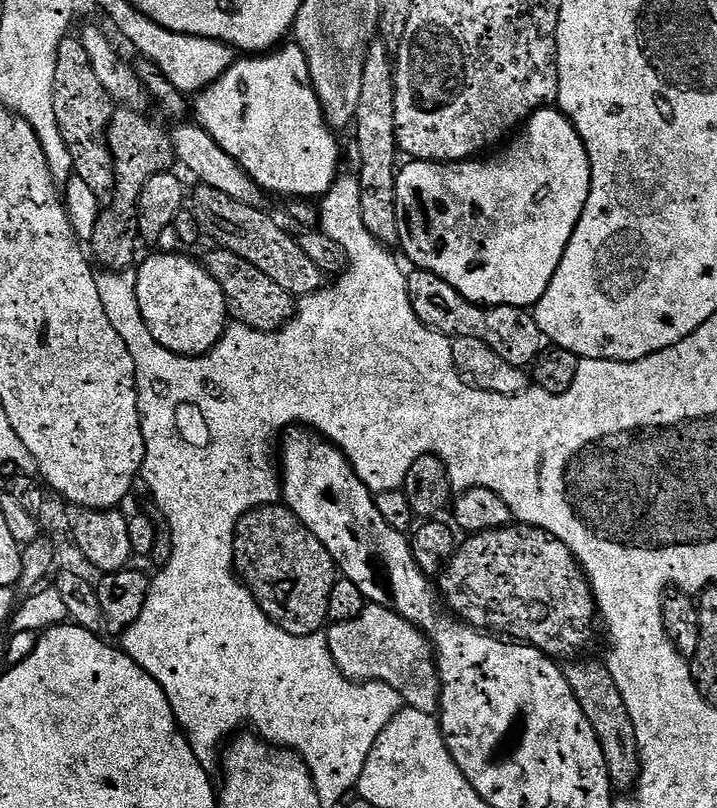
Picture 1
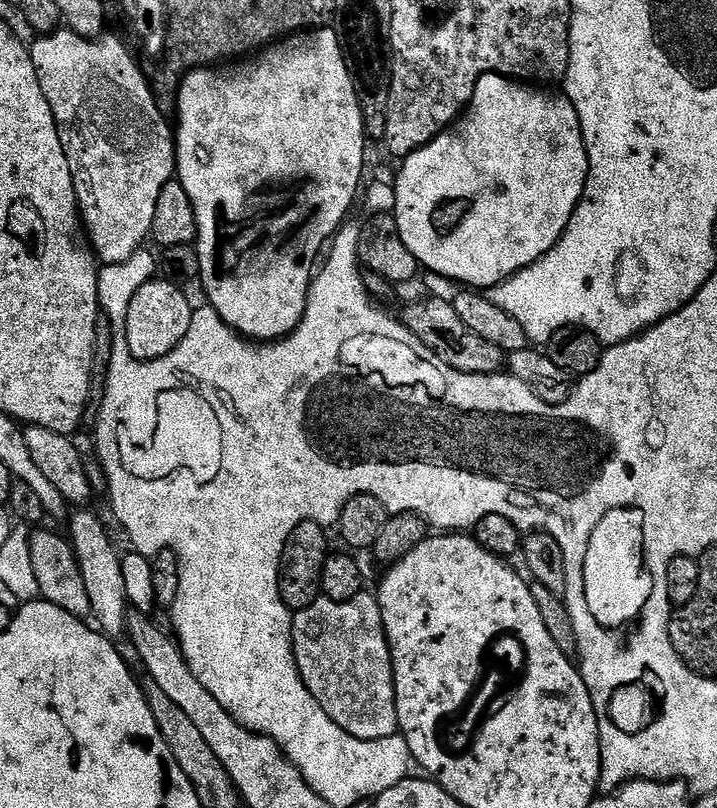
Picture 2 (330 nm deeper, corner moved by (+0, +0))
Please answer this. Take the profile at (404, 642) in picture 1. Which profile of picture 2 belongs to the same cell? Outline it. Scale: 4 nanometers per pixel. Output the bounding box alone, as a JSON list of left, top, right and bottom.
[292,591,400,740]

